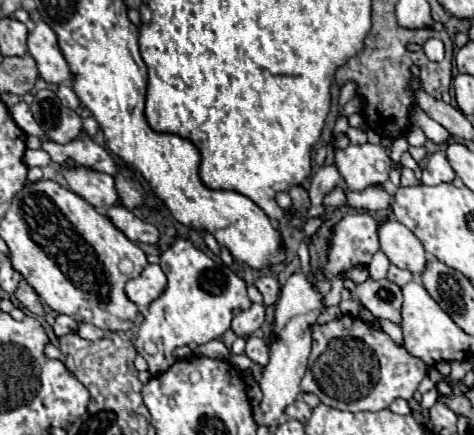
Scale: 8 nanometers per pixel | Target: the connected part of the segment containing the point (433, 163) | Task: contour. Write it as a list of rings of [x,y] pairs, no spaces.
[[[435,152],[425,160],[425,168],[423,168],[423,178],[421,182],[427,186],[437,186],[441,182],[451,182],[455,178],[453,168],[449,166],[447,158],[443,152]]]

